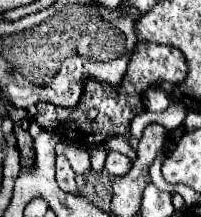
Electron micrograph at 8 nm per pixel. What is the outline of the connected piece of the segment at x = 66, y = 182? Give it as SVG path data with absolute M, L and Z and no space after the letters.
M57 155L57 183L63 191L75 193L75 173L73 173L69 161L61 155Z

